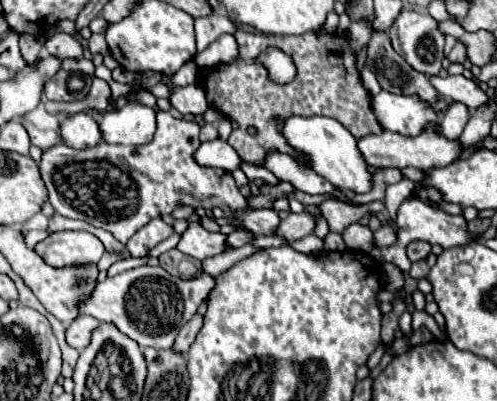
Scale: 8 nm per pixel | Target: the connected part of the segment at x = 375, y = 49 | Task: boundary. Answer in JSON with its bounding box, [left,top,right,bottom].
[366,27,450,113]

